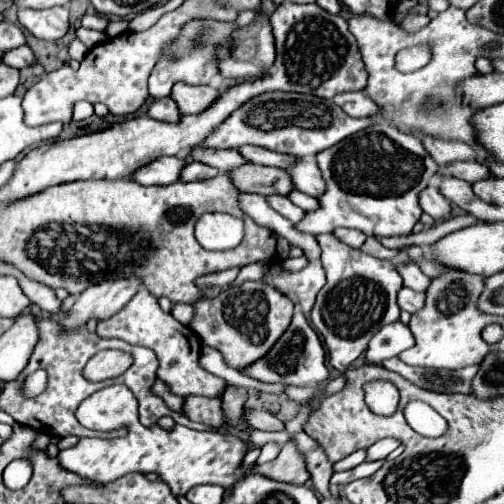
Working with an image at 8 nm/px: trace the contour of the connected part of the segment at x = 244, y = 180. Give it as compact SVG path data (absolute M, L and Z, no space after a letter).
M247 164L241 166L239 170L233 170L231 178L235 178L235 186L239 186L243 192L261 194L261 196L271 196L271 194L289 196L295 190L291 176L281 168Z

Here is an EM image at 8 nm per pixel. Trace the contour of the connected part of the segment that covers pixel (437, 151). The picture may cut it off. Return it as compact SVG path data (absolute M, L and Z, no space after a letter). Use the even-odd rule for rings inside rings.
M421 138L425 148L429 150L431 156L435 156L435 162L439 166L449 166L453 162L463 162L463 160L477 160L477 152L471 146L465 146L463 142L443 142L439 138Z

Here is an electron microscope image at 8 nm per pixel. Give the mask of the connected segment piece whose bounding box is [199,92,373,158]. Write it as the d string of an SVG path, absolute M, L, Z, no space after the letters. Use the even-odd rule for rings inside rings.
M263 92L245 104L241 104L231 116L227 116L201 144L199 148L241 148L241 146L261 146L267 150L293 154L299 158L315 156L325 148L335 146L347 136L367 128L371 118L351 118L343 114L335 102L325 98L315 98L311 94L295 92Z

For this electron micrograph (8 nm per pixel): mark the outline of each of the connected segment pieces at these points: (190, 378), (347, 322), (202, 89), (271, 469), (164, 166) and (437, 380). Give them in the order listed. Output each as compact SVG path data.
M139 290L117 314L99 322L99 336L101 338L121 338L129 344L151 348L159 360L159 374L157 378L171 388L171 394L177 396L217 396L225 388L225 380L209 374L207 370L199 368L199 354L201 342L195 340L195 332L187 326L179 324L171 314L163 312L157 304L157 298L147 294L147 290Z
M319 234L319 246L323 250L323 270L327 274L327 284L317 294L317 302L311 310L311 322L317 332L321 332L331 366L345 372L351 362L355 362L371 334L381 326L399 320L397 292L403 288L403 280L395 270L391 260L373 258L361 250L355 250L333 234Z
M181 84L173 90L173 100L179 104L183 114L199 114L207 110L219 98L219 90L211 86L187 86Z
M293 440L283 444L281 454L275 462L255 464L249 472L261 474L261 476L277 480L277 482L289 482L289 484L305 484L311 478L305 456L297 450L297 444Z
M159 158L159 162L151 166L143 166L139 174L135 174L135 180L139 184L173 184L181 178L181 170L187 166L183 158Z
M391 358L383 362L387 370L401 374L405 380L413 382L419 388L433 390L433 392L469 392L471 378L477 374L479 366L467 366L461 370L431 370L431 368L417 368L401 362L399 358Z

